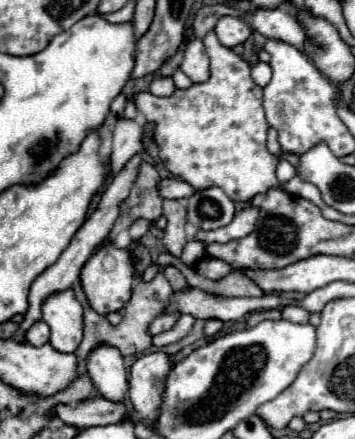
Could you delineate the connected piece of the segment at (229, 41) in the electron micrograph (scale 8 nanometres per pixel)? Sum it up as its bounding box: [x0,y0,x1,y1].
[216,16,252,48]

